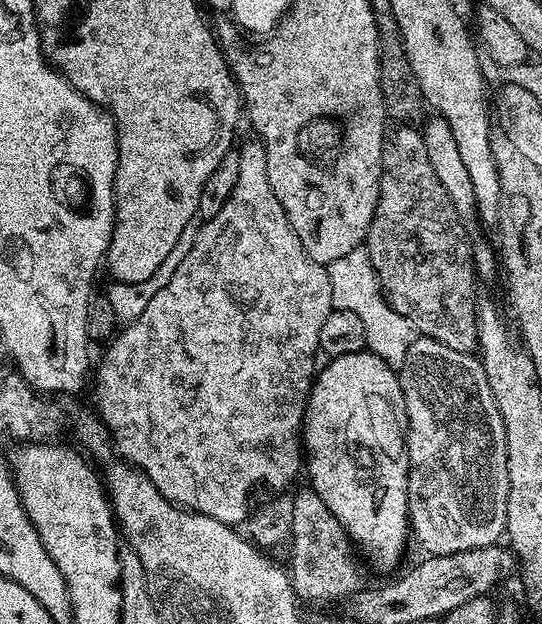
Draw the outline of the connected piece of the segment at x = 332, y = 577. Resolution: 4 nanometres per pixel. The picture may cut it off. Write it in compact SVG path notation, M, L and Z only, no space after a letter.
M303 485L303 488L291 499L289 543L290 539L291 587L304 604L305 602L335 603L338 599L343 601L360 589L360 560L353 550L353 544L343 532L343 526L329 513L325 501L317 497L317 493L310 485Z

